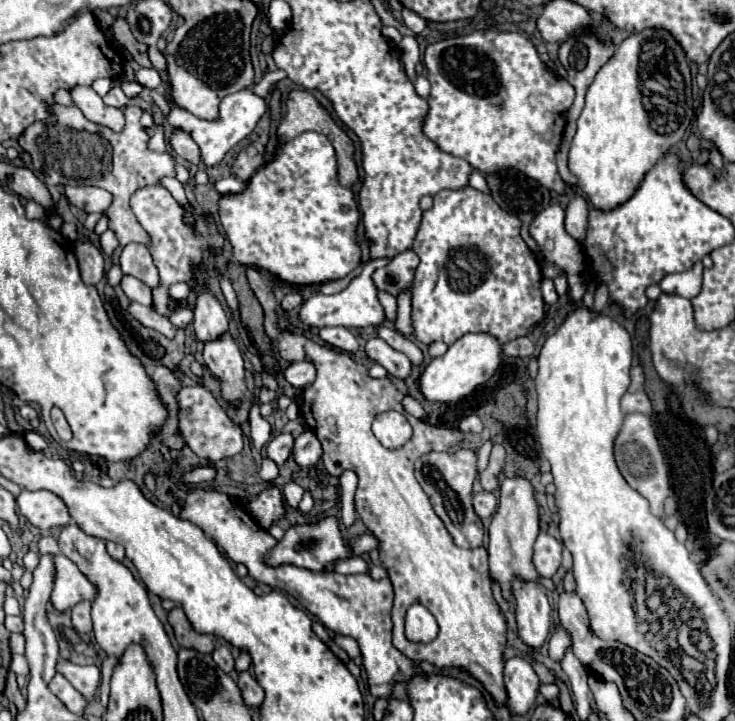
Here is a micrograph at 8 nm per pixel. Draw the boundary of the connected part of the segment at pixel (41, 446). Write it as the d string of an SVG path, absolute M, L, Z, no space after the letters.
M28 431L28 433L24 435L24 439L26 439L26 443L28 443L30 449L34 449L34 451L46 451L46 441L44 441L44 437L38 435L36 431Z

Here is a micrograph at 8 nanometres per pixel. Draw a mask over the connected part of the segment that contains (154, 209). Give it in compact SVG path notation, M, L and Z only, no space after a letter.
M144 187L144 189L138 189L132 195L130 207L132 207L136 219L140 221L140 225L150 235L150 253L152 253L154 265L160 271L160 287L152 291L152 295L154 295L154 309L160 315L166 317L172 311L172 307L176 305L176 301L172 301L170 295L168 295L168 287L172 283L190 281L192 279L190 267L192 267L192 263L202 263L202 251L204 251L204 247L220 249L224 239L214 229L210 217L204 217L204 219L196 217L196 233L194 233L182 221L182 207L174 201L174 197L164 187Z

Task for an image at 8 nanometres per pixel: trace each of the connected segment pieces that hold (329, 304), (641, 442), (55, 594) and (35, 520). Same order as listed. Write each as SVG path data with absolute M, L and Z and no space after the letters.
M382 257L382 259L370 259L366 265L364 265L364 271L350 281L350 285L340 291L340 293L334 293L334 295L324 295L324 293L316 293L312 295L308 301L304 301L302 309L300 309L300 319L306 323L306 325L312 325L312 327L326 327L326 325L342 325L342 327L378 327L386 321L386 315L384 315L384 307L380 305L378 301L378 289L372 281L372 273L374 269L382 267L388 263L388 257Z
M628 413L624 417L624 425L616 435L614 441L614 457L616 457L616 465L622 473L622 477L626 479L626 483L636 489L642 497L648 499L650 509L656 517L664 517L664 499L670 495L670 481L668 481L668 469L654 433L654 427L648 419L648 415L642 413Z
M66 555L54 557L54 569L56 575L50 601L56 611L64 613L76 603L92 601L96 597L96 587L78 571L78 567Z
M22 491L16 497L18 513L28 519L40 531L52 527L64 527L70 523L70 513L66 503L52 491Z

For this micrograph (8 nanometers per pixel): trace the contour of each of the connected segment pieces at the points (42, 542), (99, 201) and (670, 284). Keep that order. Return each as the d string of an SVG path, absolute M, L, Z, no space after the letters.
M42 537L38 542L40 555L52 554L55 555L59 551L57 542L53 538Z
M66 187L66 197L72 205L78 209L84 209L86 213L104 213L110 203L112 195L100 187Z
M698 261L692 269L682 271L682 273L670 273L660 281L660 289L664 293L678 293L686 299L696 297L702 289L702 263Z

